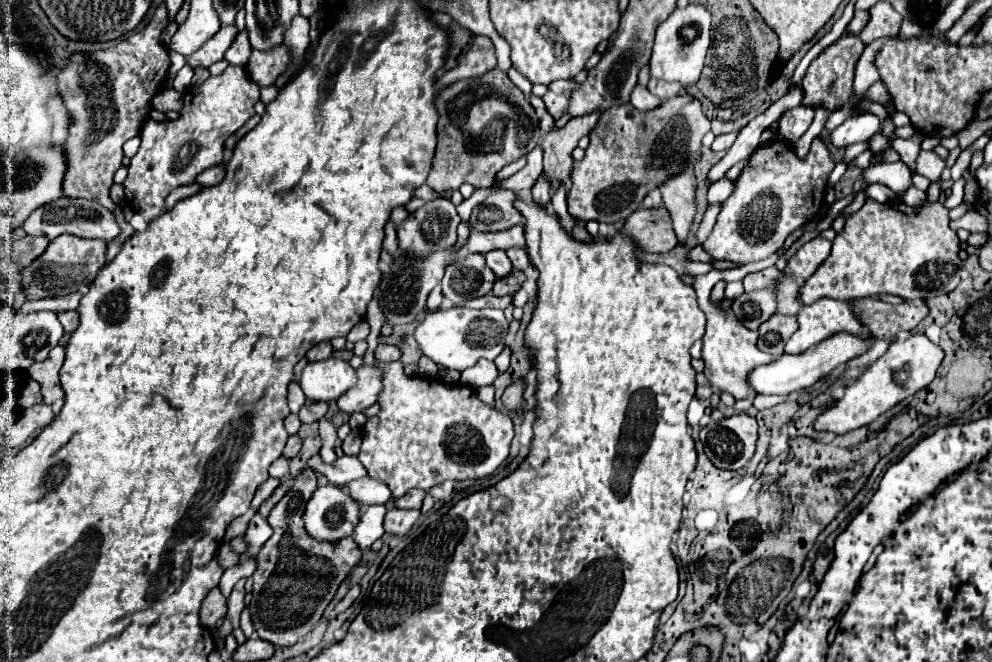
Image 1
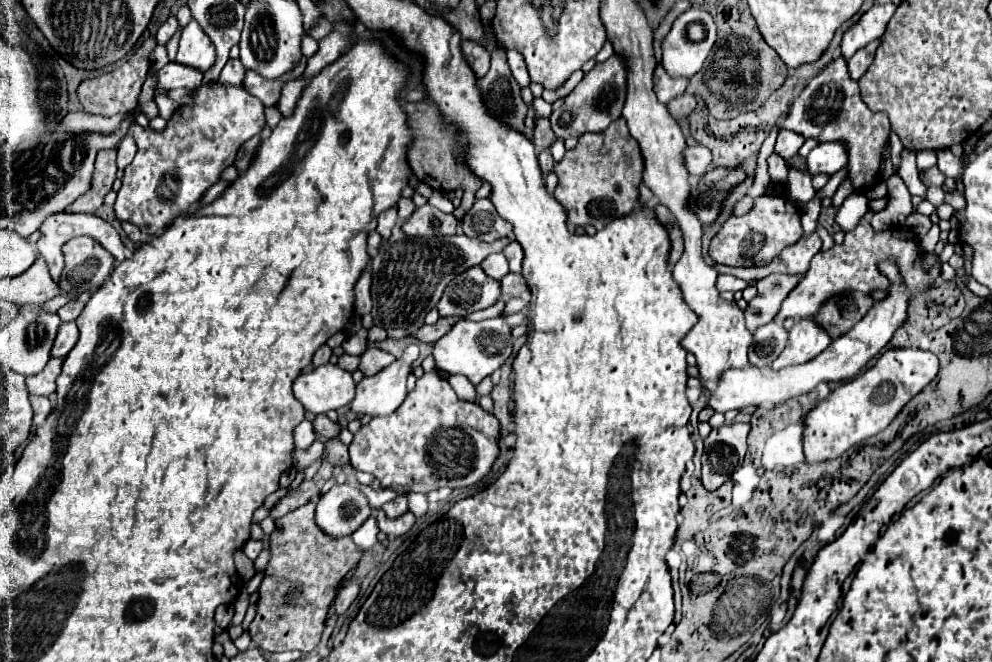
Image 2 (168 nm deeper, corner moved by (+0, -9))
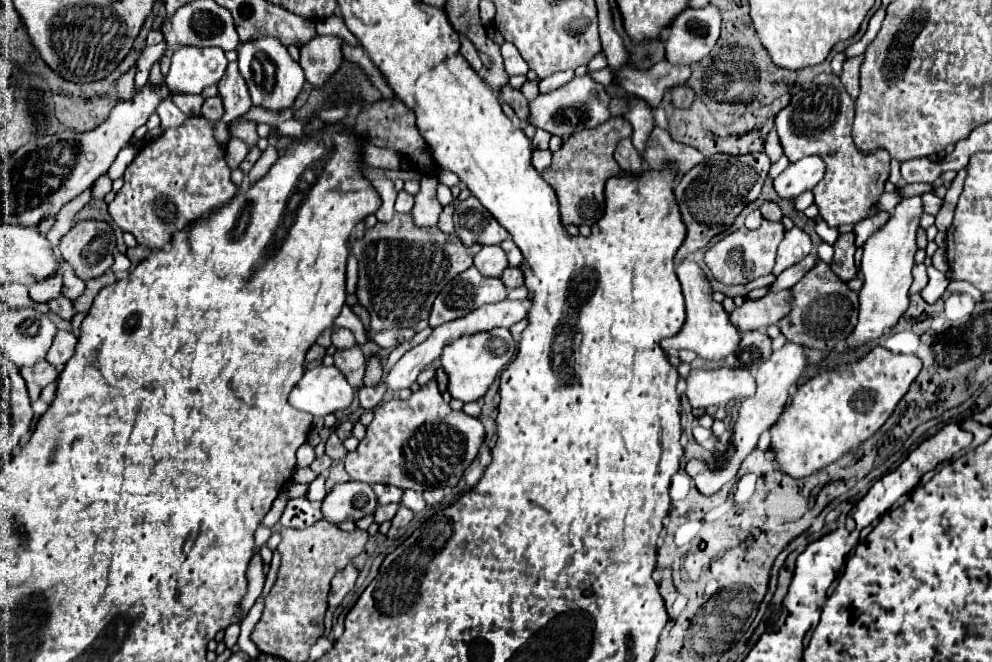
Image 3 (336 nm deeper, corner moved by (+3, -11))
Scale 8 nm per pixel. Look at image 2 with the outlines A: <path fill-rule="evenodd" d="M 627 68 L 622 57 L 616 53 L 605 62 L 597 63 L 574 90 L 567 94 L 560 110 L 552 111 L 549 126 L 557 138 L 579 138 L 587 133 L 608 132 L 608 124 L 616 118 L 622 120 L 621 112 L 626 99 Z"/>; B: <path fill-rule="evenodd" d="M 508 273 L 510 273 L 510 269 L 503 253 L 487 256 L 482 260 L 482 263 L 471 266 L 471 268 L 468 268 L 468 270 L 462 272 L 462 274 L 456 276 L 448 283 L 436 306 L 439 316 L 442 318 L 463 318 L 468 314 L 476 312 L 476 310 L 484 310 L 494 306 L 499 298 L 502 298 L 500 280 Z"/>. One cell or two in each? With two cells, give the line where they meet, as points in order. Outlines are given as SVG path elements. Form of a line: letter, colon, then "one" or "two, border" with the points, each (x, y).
A: one
B: two, border (478, 265), (489, 277), (499, 281)

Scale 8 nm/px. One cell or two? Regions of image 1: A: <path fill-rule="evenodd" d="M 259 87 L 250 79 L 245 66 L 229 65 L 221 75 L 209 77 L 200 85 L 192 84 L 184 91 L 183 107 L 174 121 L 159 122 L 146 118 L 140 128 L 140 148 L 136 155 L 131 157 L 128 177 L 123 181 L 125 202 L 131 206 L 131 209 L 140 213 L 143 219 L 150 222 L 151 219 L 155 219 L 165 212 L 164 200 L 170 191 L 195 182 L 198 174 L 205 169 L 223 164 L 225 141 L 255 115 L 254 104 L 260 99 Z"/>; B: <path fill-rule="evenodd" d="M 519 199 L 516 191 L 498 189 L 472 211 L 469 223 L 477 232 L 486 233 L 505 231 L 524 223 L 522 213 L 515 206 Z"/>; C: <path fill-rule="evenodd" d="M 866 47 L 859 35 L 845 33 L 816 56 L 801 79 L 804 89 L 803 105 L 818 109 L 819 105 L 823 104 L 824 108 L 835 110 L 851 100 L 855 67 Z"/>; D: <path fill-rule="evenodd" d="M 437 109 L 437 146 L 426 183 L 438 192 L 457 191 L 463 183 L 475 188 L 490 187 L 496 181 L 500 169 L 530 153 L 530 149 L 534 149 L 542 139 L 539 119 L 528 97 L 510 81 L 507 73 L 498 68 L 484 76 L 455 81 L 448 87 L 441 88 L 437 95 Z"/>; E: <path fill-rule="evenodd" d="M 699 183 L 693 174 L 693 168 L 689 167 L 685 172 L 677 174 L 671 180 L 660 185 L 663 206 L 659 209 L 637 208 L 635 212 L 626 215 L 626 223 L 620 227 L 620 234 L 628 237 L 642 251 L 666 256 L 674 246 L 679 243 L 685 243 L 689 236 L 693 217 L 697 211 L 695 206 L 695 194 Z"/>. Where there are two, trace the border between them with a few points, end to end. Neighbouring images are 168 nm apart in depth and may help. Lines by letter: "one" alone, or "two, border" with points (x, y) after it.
A: one
B: one
C: one
D: one
E: two, border (663, 206), (668, 212), (673, 230), (679, 241)

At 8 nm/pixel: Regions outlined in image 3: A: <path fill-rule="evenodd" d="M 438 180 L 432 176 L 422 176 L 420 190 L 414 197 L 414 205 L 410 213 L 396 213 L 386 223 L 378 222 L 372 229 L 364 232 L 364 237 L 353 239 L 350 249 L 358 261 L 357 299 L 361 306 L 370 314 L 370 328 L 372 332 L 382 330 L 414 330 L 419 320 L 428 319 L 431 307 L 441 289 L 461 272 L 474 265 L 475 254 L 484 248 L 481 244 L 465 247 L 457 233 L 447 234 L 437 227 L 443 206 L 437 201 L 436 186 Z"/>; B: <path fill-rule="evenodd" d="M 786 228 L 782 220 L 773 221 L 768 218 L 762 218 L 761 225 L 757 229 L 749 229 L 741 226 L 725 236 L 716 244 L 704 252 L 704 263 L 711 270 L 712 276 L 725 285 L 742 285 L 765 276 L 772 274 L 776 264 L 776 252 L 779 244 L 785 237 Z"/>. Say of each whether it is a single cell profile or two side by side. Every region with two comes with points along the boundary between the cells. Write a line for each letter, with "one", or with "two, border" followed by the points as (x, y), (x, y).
A: two, border (410, 213), (412, 220), (418, 226), (436, 227)
B: one

